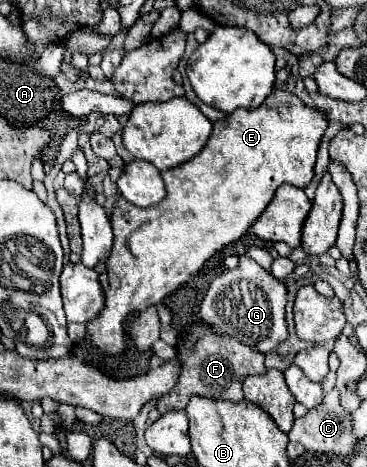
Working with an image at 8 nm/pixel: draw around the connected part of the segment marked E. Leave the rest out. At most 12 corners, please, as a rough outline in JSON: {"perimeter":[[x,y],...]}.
{"perimeter":[[289,91],[213,125],[163,173],[163,203],[117,197],[107,355],[241,239],[279,185],[305,189],[329,121]]}

